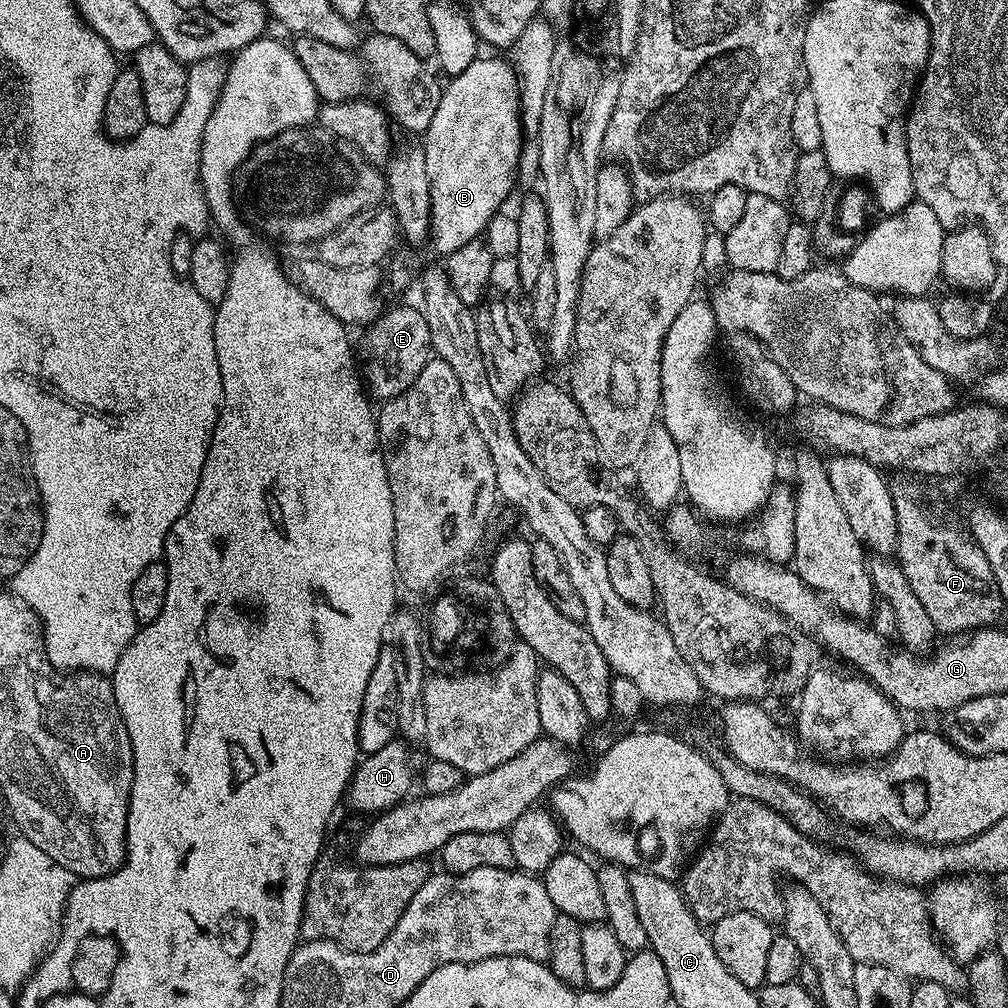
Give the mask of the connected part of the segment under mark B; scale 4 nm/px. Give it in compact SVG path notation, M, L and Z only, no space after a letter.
M474 59L462 74L451 77L447 83L443 85L433 120L422 133L426 178L430 178L430 245L440 258L448 257L459 247L477 239L489 221L505 207L503 204L507 202L512 187L518 184L520 149L525 144L520 126L519 82L515 67L508 60Z

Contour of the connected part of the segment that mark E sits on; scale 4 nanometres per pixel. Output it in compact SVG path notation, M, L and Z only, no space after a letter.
M399 306L381 311L380 315L363 329L364 337L358 340L358 371L366 385L367 391L373 397L377 396L377 401L383 402L393 400L398 394L402 394L422 374L422 366L433 355L432 339L430 338L430 326L426 326L426 318L418 314L418 310L407 306Z

